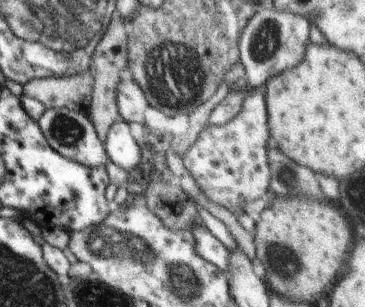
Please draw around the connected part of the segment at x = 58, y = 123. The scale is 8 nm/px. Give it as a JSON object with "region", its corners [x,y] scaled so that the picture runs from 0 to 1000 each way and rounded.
{"region":[[[181,349],[126,355],[126,365],[101,391],[101,404],[110,404],[110,423],[121,430],[121,450],[132,456],[132,469],[170,508],[208,521],[247,547],[274,547],[296,528],[285,472],[268,450],[258,407],[233,362],[192,358]]]}

